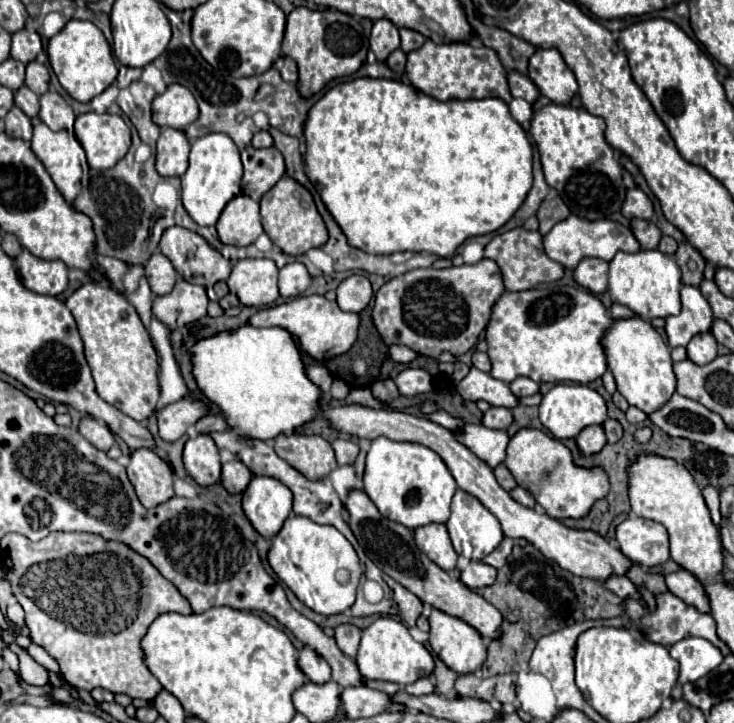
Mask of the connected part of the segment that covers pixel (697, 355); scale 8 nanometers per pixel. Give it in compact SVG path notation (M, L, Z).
M700 333L692 337L692 341L686 345L688 359L696 365L706 365L716 359L716 339L712 333Z

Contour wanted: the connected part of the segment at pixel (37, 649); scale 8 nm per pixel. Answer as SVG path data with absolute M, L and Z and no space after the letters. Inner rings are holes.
M32 643L30 647L28 647L28 653L40 663L40 665L44 665L48 671L54 671L56 675L58 675L58 667L56 667L56 661L40 647L40 645L36 645L36 643Z

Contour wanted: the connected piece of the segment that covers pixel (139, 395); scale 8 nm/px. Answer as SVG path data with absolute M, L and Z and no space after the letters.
M84 283L68 297L66 307L78 323L98 395L136 421L148 419L160 399L158 355L136 309L120 291L98 283Z

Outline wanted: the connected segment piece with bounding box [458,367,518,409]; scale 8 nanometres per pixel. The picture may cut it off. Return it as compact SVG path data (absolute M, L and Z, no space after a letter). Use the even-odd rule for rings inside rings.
M470 367L470 373L458 383L458 393L468 401L484 399L494 407L512 409L518 405L518 399L504 381L498 381L490 373L484 373L476 367Z

